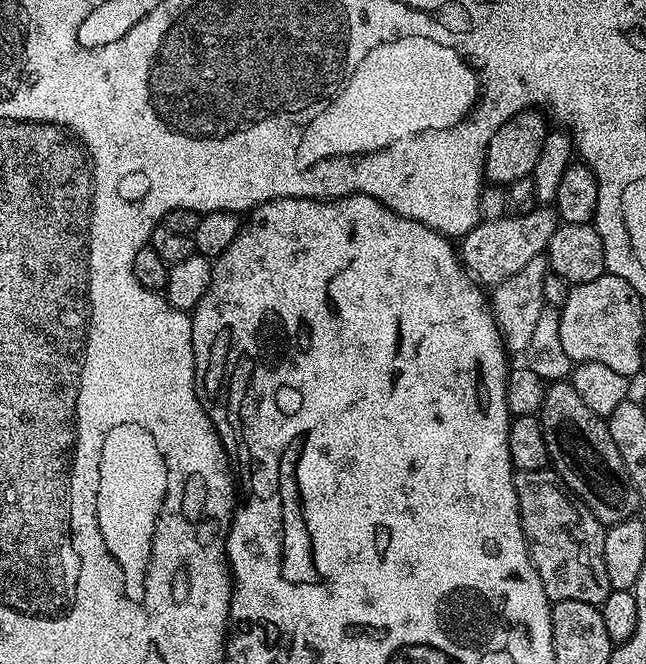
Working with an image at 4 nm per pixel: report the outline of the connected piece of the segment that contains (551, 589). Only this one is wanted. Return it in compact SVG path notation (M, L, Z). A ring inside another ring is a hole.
M551 467L516 472L512 481L518 494L520 525L528 544L528 557L534 570L538 570L538 578L542 578L542 590L546 590L549 601L604 604L614 590L606 575L605 525Z

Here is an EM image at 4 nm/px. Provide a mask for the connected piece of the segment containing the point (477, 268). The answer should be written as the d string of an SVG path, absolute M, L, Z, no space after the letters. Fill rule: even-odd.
M537 206L530 212L509 214L497 220L481 220L474 230L467 232L459 241L460 263L463 264L464 269L468 271L468 275L475 283L481 286L501 284L506 282L506 278L510 278L510 274L518 274L518 270L522 270L522 266L526 266L526 262L530 262L530 258L545 255L550 238L557 226L558 217L555 207L552 206Z

